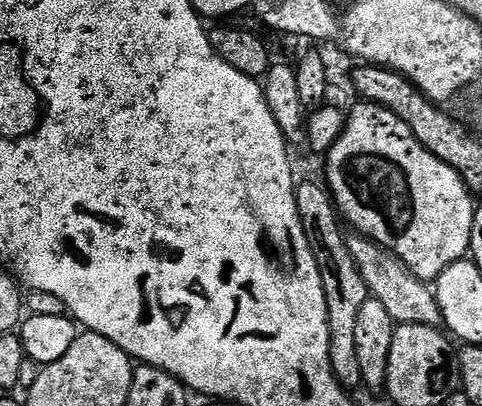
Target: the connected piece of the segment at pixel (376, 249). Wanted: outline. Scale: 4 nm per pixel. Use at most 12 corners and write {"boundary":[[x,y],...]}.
{"boundary":[[347,234],[369,294],[401,325],[444,320],[433,286],[369,237]]}

